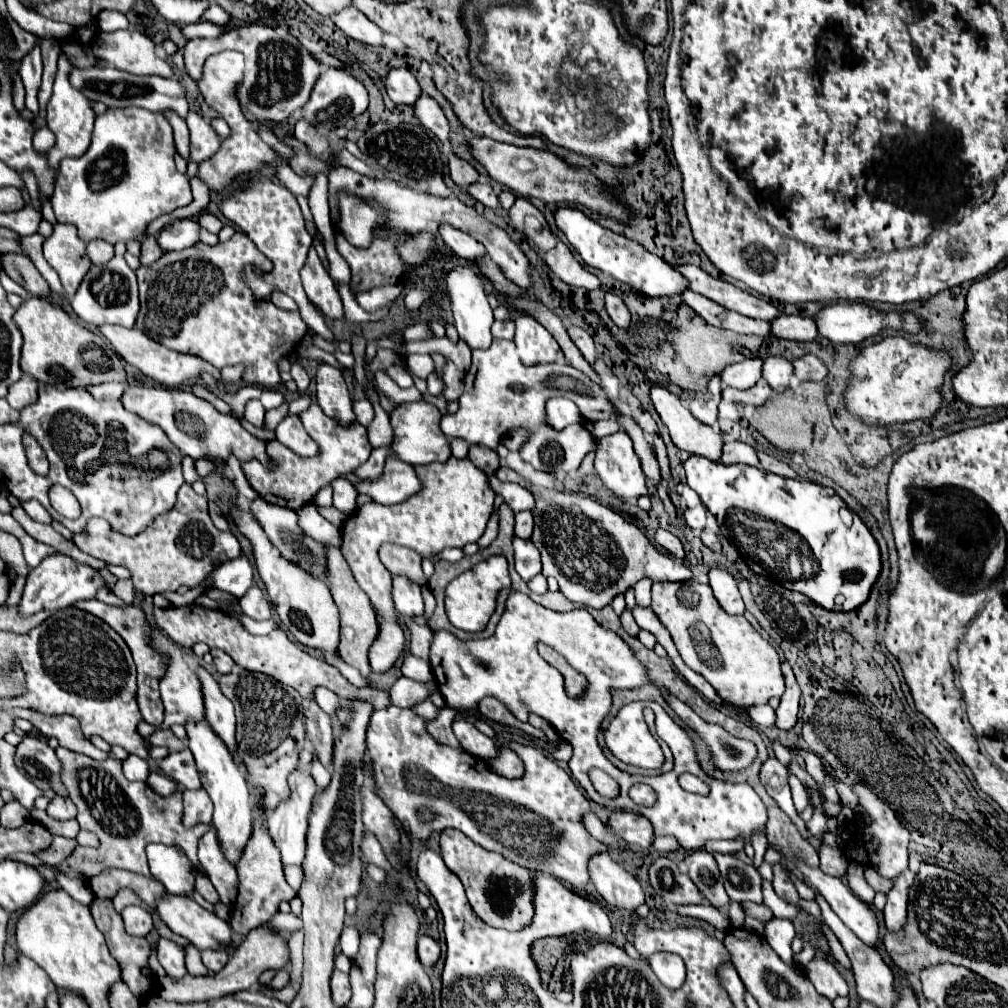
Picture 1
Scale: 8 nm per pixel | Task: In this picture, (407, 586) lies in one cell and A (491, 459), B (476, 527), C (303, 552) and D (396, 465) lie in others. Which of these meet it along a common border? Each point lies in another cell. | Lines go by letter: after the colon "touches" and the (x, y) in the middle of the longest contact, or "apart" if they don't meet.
A: apart
B: touches (392, 596)
C: apart
D: apart

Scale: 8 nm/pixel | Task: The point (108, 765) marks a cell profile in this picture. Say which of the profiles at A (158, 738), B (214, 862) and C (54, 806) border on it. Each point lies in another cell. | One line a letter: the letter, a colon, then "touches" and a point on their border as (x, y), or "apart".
A: apart
B: touches (197, 852)
C: touches (74, 805)

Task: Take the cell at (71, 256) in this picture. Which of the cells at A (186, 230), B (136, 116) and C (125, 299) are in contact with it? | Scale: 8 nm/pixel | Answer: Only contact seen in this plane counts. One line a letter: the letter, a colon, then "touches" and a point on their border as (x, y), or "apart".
A: apart
B: touches (76, 231)
C: touches (80, 282)

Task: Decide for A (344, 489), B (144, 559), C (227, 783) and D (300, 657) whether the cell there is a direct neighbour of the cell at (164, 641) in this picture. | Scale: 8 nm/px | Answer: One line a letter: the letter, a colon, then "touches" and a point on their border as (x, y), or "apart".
A: apart
B: apart
C: touches (194, 720)
D: touches (171, 639)

